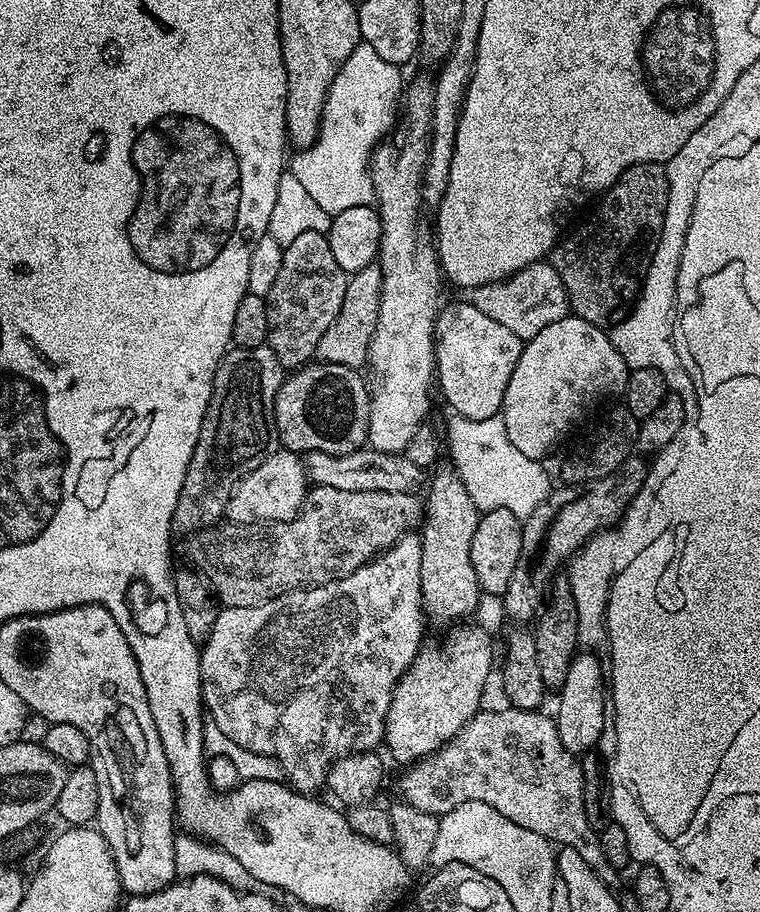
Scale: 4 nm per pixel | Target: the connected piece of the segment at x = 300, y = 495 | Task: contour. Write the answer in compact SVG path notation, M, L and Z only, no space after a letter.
M277 450L272 456L262 462L262 466L252 468L237 482L232 490L228 503L227 515L236 522L271 522L274 520L294 520L305 507L310 491L310 481L304 471L303 459L297 453L287 450Z

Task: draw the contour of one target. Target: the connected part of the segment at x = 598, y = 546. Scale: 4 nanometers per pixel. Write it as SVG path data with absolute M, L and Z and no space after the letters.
M615 528L596 533L570 562L572 570L568 574L568 578L572 585L572 597L578 607L579 642L583 649L600 650L596 648L605 649L608 645L606 623L608 608L604 602L606 602L610 576L612 576L612 572L622 570L624 562L630 560L630 556L632 556L628 552L628 548L622 548L622 544L620 544L622 538L624 538L622 530Z

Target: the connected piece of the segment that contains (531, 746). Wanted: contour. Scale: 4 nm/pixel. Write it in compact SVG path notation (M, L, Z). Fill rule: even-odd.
M503 706L497 712L481 710L450 742L446 742L437 752L417 760L407 769L408 772L400 780L400 792L403 803L418 806L418 810L426 810L434 818L444 816L450 810L462 806L462 802L486 802L494 810L498 810L510 822L529 828L534 834L543 836L545 840L556 846L570 850L578 850L586 862L602 878L606 885L615 885L618 869L610 866L606 854L602 854L602 846L597 829L590 826L586 806L584 805L584 775L580 769L580 760L562 746L562 738L558 734L558 726L551 715L543 716L543 711L522 710L511 706Z

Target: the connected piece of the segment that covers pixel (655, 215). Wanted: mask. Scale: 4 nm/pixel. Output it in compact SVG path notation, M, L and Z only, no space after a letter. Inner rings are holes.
M635 164L627 168L599 200L592 217L552 249L550 263L566 286L571 315L610 330L628 317L639 300L644 275L658 246L668 201L665 165Z

